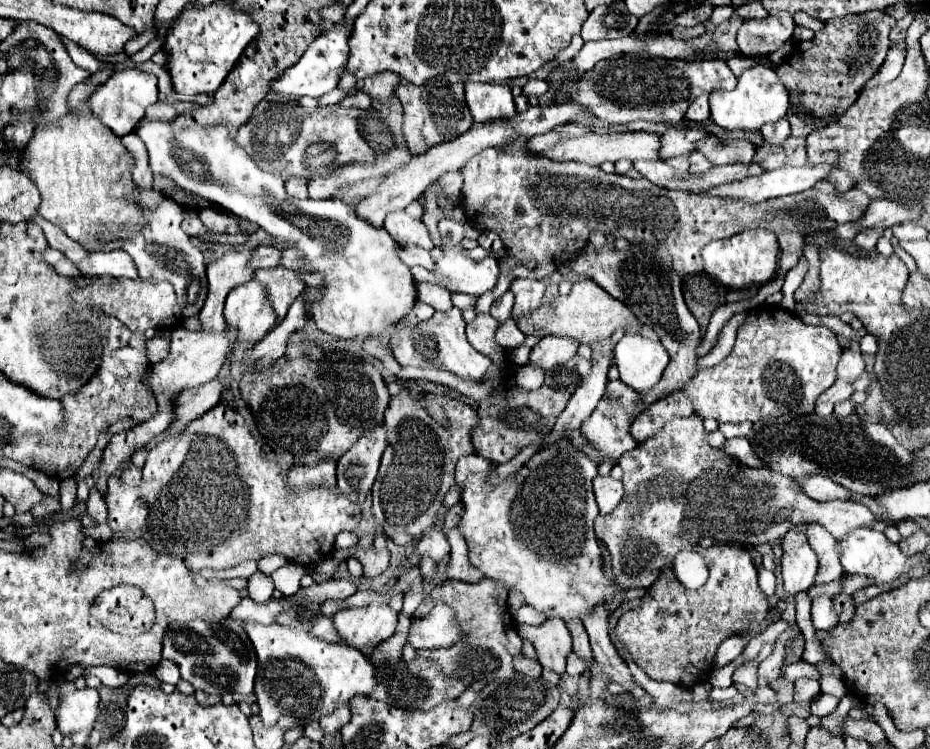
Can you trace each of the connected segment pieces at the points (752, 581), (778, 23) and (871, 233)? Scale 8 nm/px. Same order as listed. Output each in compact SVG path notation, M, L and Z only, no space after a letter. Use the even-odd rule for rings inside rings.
M696 545L694 551L706 559L710 569L710 577L702 589L688 591L676 579L670 581L660 575L646 597L642 597L642 603L626 611L616 625L618 641L650 679L680 683L684 687L702 681L698 675L712 669L716 647L728 635L742 627L756 631L766 615L766 595L758 587L756 567L748 551L734 545L712 545L710 549ZM752 609L756 609L758 615L752 623L744 625L744 615Z
M786 11L768 15L766 19L744 21L738 29L738 47L746 57L768 57L792 37L794 27L796 23Z
M864 229L864 231L860 231L860 233L856 235L854 243L856 243L858 247L862 247L864 251L872 251L874 245L876 245L876 241L882 237L882 233L884 233L884 229Z

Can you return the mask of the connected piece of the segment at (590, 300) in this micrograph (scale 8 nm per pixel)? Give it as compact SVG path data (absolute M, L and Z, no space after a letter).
M582 279L582 281L574 283L572 291L566 297L556 297L550 303L542 303L538 309L534 309L534 313L518 317L516 325L524 335L534 335L534 337L566 335L566 337L572 337L572 339L576 339L580 343L588 343L588 345L600 343L602 339L610 337L618 327L622 327L630 333L638 333L638 329L642 327L640 321L632 315L632 311L624 303L606 295L606 291L602 291L590 279Z

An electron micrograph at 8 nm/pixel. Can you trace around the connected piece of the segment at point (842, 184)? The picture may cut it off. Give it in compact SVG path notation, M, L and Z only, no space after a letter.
M836 169L836 171L830 175L830 181L836 185L836 191L838 191L838 193L846 193L848 189L856 187L854 177L850 177L850 173L844 171L844 169Z

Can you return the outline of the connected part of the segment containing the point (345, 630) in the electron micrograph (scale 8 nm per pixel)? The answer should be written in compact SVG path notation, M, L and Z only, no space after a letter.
M370 603L366 607L342 609L332 621L340 633L340 643L364 647L386 641L396 631L398 613L388 603Z

